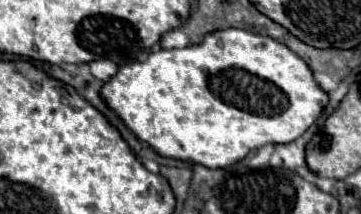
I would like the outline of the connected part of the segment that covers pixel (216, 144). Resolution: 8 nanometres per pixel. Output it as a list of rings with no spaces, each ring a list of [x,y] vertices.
[[[225,29],[225,31],[215,31],[205,35],[201,45],[191,45],[185,49],[157,49],[149,55],[147,61],[143,63],[131,63],[131,65],[123,65],[115,77],[111,77],[111,81],[107,81],[101,89],[103,99],[107,101],[107,105],[125,121],[125,125],[145,143],[149,143],[161,157],[171,157],[171,159],[181,159],[181,161],[191,161],[191,163],[199,163],[205,165],[209,169],[219,169],[219,167],[231,167],[235,163],[239,163],[249,151],[265,147],[265,145],[287,145],[293,143],[297,137],[301,137],[325,111],[325,105],[329,101],[327,93],[319,87],[319,83],[315,81],[315,75],[311,71],[311,67],[291,49],[287,49],[287,45],[265,37],[265,35],[257,35],[251,31],[243,31],[243,29]]]

